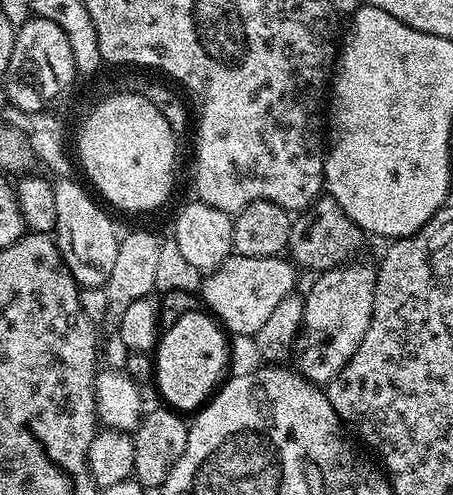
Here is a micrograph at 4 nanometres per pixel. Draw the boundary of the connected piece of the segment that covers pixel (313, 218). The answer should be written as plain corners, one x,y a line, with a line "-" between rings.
323,194
292,219
287,252
300,269
308,268
311,274
318,274
354,261
358,257
355,255
363,248
363,239
363,229
347,217
335,199

